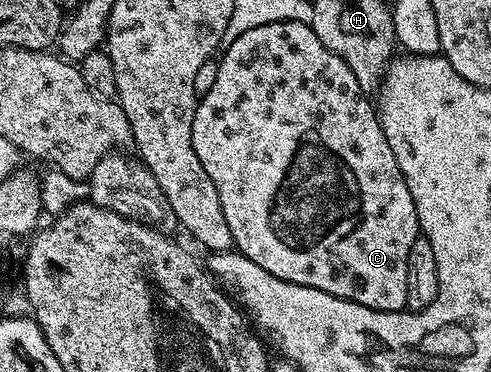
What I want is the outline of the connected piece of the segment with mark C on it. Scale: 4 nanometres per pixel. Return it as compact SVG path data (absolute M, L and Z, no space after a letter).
M273 22L245 30L241 38L226 45L222 53L223 61L215 72L215 81L207 88L207 93L198 97L193 118L193 150L205 166L205 174L213 178L217 186L217 198L221 198L221 210L225 210L225 222L229 222L229 234L233 234L233 245L239 253L261 266L278 280L293 282L297 286L309 286L325 294L333 294L342 300L357 302L382 312L402 312L407 308L407 259L409 246L419 237L419 219L409 186L393 158L393 150L379 124L376 105L369 101L368 93L357 86L353 70L333 50L329 50L317 38L310 24L293 22Z

